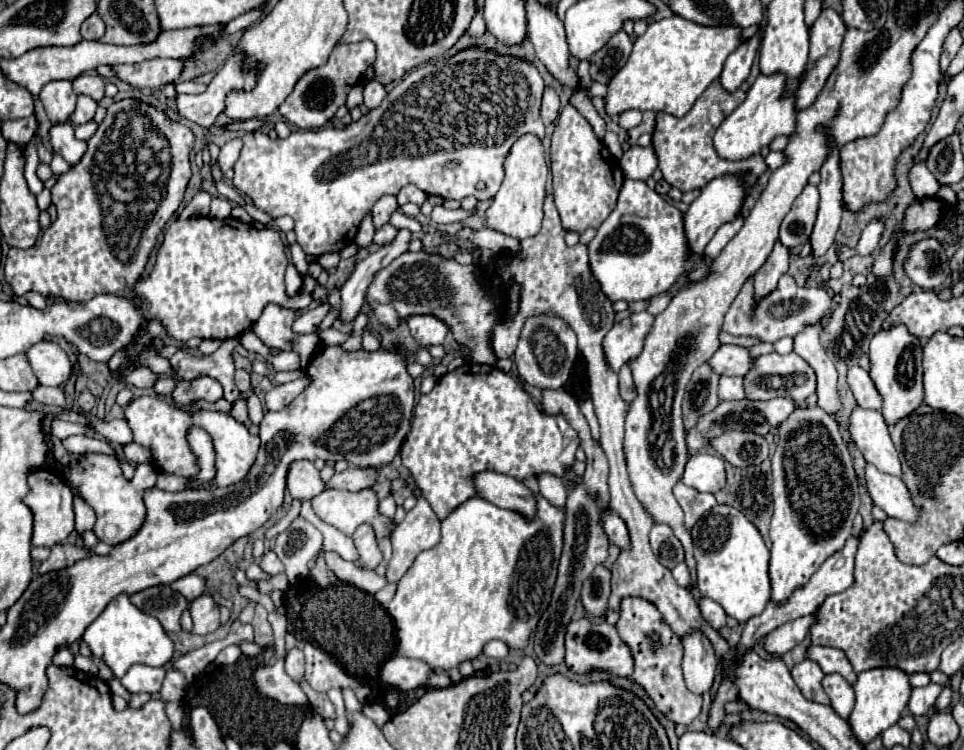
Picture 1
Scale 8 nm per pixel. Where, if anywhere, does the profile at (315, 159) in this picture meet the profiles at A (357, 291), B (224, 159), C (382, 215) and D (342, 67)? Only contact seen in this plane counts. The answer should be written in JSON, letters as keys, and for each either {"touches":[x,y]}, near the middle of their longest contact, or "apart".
{"A":"apart","B":{"touches":[239,151]},"C":{"touches":[380,197]},"D":{"touches":[313,129]}}

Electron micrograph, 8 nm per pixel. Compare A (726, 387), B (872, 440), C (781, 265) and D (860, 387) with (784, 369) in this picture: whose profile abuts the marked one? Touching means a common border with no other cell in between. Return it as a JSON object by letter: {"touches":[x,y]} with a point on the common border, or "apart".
{"A":{"touches":[743,387]},"B":"apart","C":"apart","D":"apart"}

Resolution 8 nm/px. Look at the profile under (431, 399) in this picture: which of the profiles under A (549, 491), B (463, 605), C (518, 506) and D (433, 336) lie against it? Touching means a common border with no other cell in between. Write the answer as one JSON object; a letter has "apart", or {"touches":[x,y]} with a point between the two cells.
{"A":{"touches":[551,474]},"B":{"touches":[458,506]},"C":{"touches":[495,472]},"D":"apart"}

